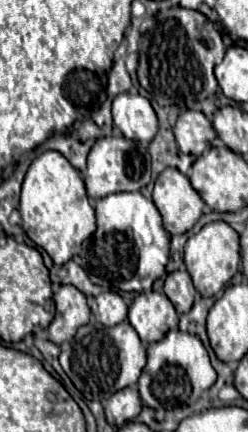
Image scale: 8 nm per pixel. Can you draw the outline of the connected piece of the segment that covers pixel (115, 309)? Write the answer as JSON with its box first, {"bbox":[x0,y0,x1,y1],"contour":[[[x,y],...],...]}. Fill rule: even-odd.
{"bbox":[89,292,127,326],"contour":[[[103,292],[95,298],[89,298],[95,318],[105,326],[115,326],[127,318],[127,304],[117,292]]]}

